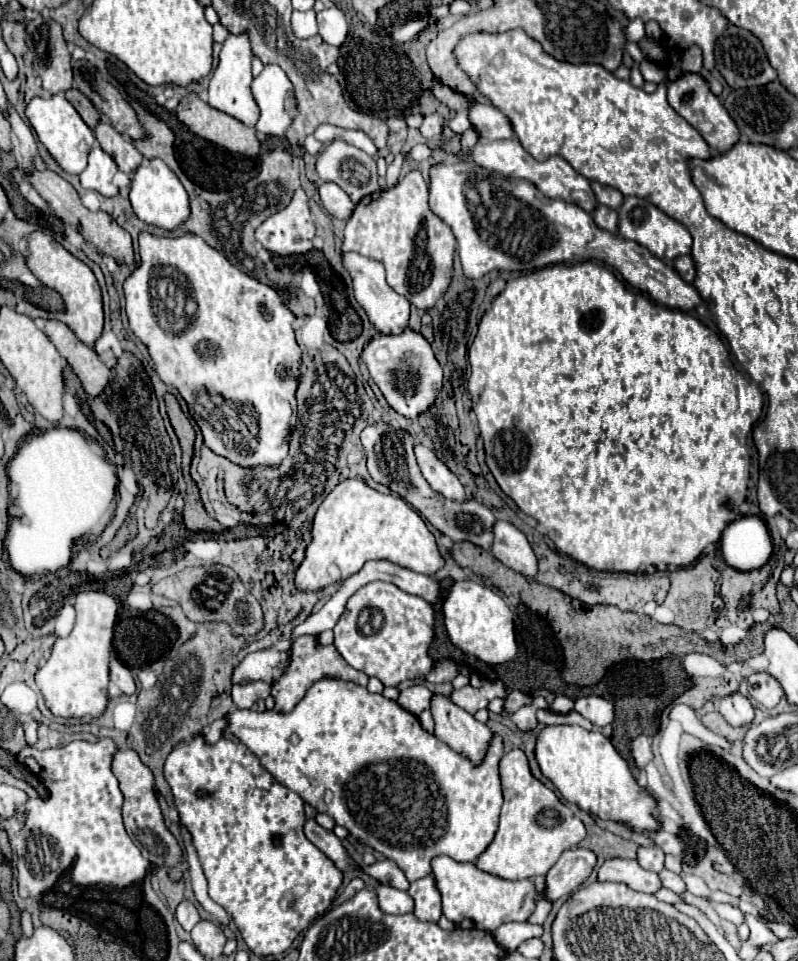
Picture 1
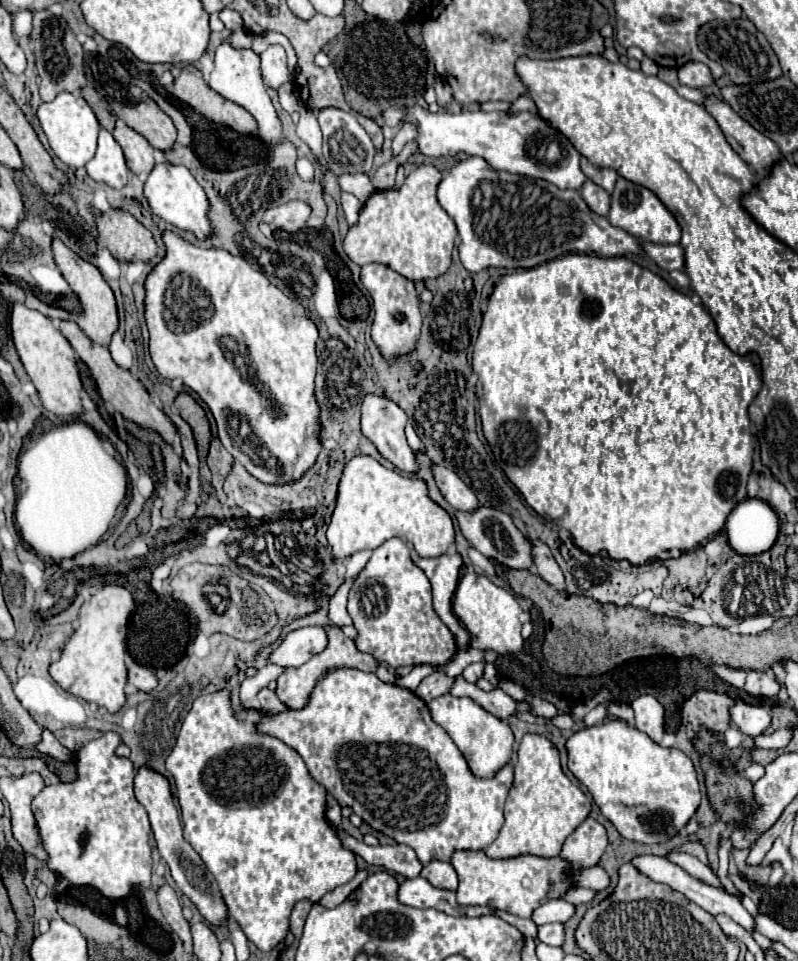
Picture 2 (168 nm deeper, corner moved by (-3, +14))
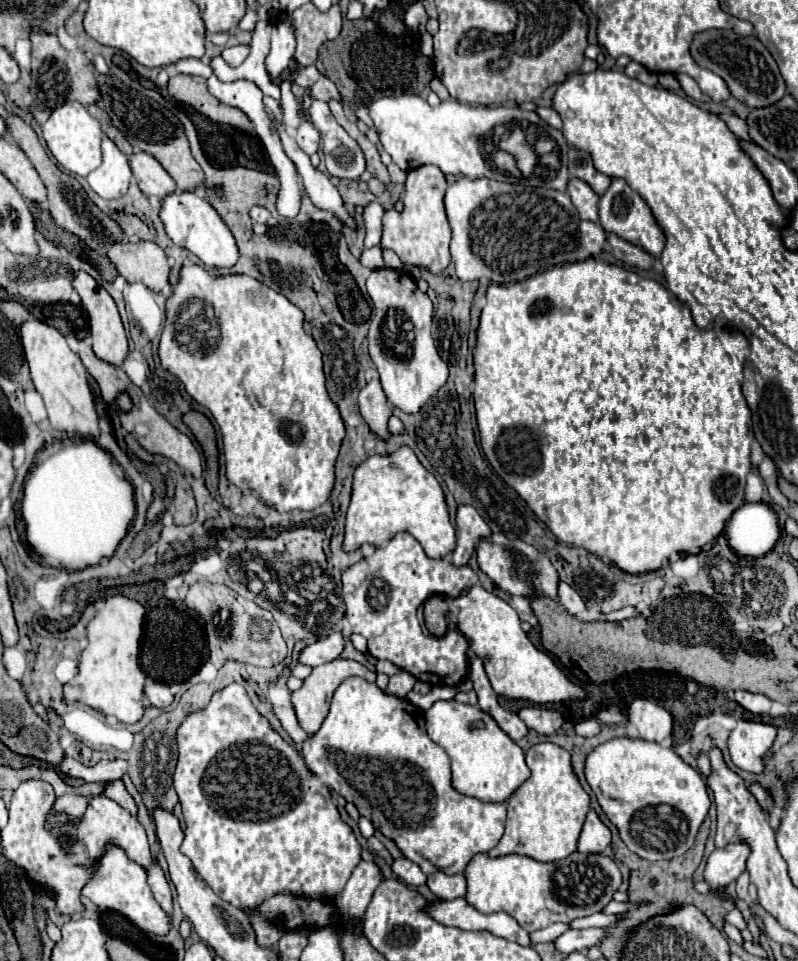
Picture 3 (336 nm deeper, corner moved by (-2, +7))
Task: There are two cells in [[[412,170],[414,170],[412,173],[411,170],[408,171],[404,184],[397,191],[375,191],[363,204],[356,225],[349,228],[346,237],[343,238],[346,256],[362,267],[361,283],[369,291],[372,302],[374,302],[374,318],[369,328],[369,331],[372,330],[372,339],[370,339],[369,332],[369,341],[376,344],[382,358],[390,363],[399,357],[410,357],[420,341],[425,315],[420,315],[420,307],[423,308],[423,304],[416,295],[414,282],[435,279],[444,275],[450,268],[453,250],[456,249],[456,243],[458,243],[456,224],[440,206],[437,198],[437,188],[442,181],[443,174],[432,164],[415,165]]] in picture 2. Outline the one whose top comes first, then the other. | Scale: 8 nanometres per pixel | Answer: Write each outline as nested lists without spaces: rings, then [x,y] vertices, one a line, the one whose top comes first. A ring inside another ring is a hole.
[[[430,164],[415,165],[400,189],[379,190],[363,204],[358,221],[343,238],[346,256],[360,266],[383,263],[410,281],[435,279],[450,268],[458,243],[457,227],[440,206],[437,188],[443,174]]]
[[[368,263],[361,267],[361,283],[369,291],[372,302],[374,302],[374,318],[369,328],[369,331],[372,330],[372,339],[370,339],[369,332],[370,343],[376,344],[382,358],[387,362],[392,363],[399,357],[410,357],[420,341],[420,332],[425,317],[424,314],[420,315],[420,307],[423,308],[423,304],[416,295],[415,283],[383,263]]]

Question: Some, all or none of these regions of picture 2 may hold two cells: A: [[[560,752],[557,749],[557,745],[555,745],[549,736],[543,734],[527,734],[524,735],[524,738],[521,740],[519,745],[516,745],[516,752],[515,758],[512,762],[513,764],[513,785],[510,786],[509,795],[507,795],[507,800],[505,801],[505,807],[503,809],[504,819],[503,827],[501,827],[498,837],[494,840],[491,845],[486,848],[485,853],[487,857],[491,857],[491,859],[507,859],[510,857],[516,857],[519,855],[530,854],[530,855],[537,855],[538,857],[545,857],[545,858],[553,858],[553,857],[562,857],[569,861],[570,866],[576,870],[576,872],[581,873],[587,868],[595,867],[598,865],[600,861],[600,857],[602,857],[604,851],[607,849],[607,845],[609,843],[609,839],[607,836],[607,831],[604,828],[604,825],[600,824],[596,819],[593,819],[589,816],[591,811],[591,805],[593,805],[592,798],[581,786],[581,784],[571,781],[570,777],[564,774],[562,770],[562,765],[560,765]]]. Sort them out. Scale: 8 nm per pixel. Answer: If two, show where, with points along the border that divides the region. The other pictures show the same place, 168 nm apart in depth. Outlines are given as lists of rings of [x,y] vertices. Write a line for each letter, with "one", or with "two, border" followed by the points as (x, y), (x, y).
A: two, border (588, 815), (565, 839), (559, 852), (560, 855)

